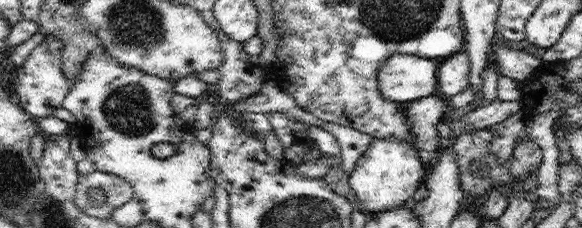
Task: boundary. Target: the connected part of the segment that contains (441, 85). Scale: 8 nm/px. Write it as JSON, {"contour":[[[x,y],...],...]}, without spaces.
{"contour":[[[463,50],[446,58],[437,72],[438,91],[446,98],[463,92],[469,86],[468,56]]]}

